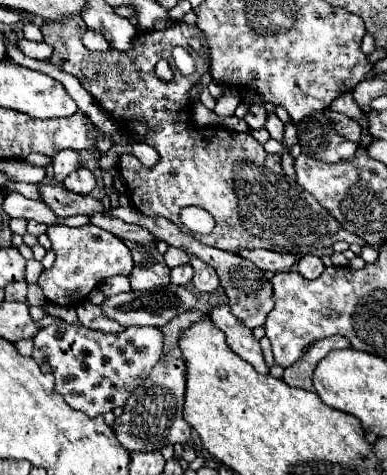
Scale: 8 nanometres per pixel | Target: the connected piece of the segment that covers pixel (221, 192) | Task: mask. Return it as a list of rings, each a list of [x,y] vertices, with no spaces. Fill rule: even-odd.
[[[79,16],[45,20],[41,32],[43,40],[53,46],[49,62],[75,76],[95,102],[115,118],[119,130],[127,134],[131,142],[145,142],[159,152],[161,160],[153,170],[141,166],[133,154],[121,154],[119,158],[119,174],[127,186],[125,194],[145,216],[161,216],[179,226],[179,214],[185,206],[205,208],[215,218],[211,234],[201,236],[193,234],[187,226],[179,228],[185,234],[195,236],[199,242],[227,252],[237,252],[237,248],[267,248],[301,258],[305,254],[313,254],[313,250],[333,246],[339,240],[365,246],[359,236],[345,230],[293,178],[285,176],[281,170],[281,156],[267,154],[251,134],[239,134],[225,126],[187,126],[183,112],[191,112],[189,88],[197,84],[201,74],[209,68],[209,62],[203,62],[201,56],[197,56],[195,72],[191,76],[183,76],[173,64],[171,50],[175,46],[189,46],[187,40],[191,36],[199,36],[203,40],[197,26],[175,22],[163,32],[137,32],[133,48],[127,52],[113,48],[105,52],[87,50],[81,44],[85,24]],[[161,58],[171,64],[171,82],[161,82],[155,76],[155,64]]]

